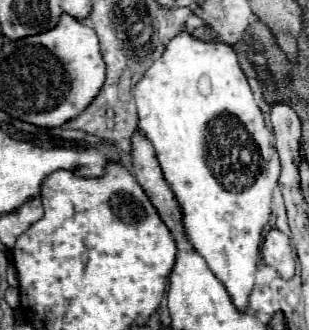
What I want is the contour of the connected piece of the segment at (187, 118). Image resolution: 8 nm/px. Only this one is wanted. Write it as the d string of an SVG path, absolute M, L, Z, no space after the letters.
M182 31L136 83L134 99L138 105L140 133L154 145L164 179L182 205L190 243L206 259L210 271L224 283L234 305L240 311L248 309L248 295L254 287L260 253L260 233L270 219L270 201L278 185L280 161L274 149L274 133L266 127L264 113L252 97L233 47L218 41L200 41Z

